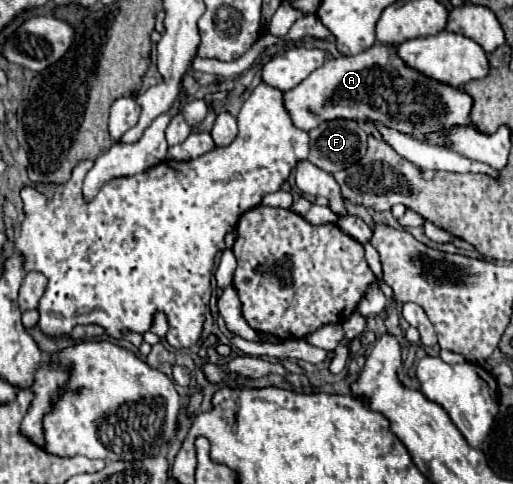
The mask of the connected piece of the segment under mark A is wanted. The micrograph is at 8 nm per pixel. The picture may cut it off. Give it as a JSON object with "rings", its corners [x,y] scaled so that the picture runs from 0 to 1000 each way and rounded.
{"rings":[[[745,89],[690,118],[639,122],[585,176],[558,188],[550,205],[569,254],[589,271],[604,271],[628,250],[647,246],[717,246],[745,250],[815,287],[869,258],[916,258],[912,238],[920,225],[916,196],[846,163],[830,163],[784,130],[768,105]]]}

